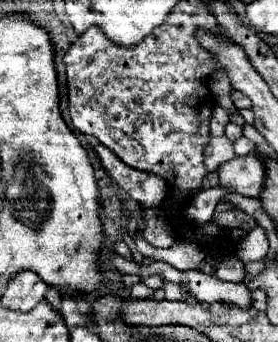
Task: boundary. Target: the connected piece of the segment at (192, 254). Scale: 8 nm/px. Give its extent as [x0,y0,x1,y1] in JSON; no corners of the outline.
[126,227,204,271]

